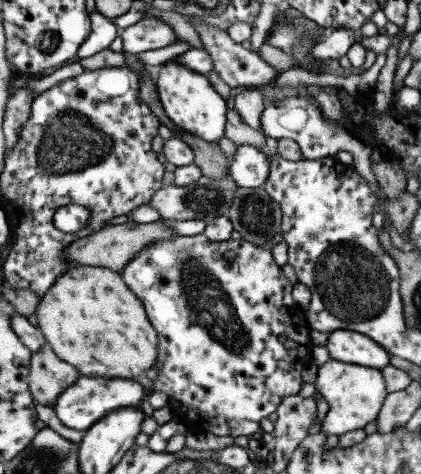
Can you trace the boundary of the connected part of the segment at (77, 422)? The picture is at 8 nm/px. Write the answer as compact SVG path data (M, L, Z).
M101 376L78 378L73 385L70 385L55 401L51 407L57 413L57 418L61 420L67 428L77 429L84 432L91 428L97 421L107 417L109 413L117 411L123 407L133 407L141 405L145 391L143 390L144 379L122 380L121 378L104 378Z

